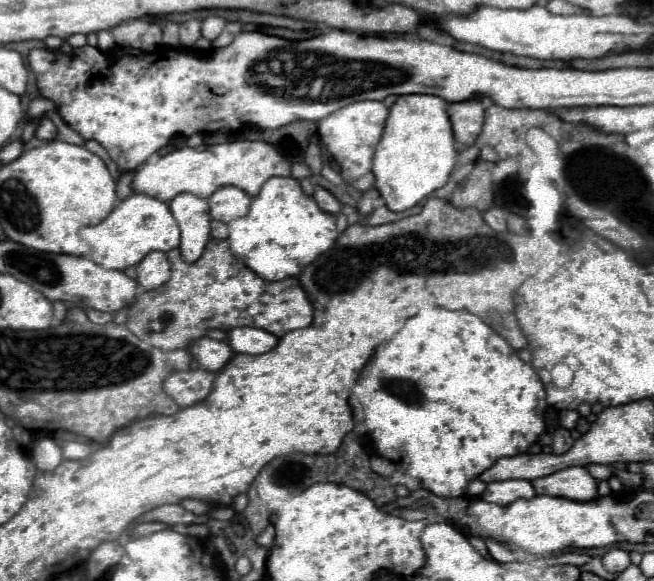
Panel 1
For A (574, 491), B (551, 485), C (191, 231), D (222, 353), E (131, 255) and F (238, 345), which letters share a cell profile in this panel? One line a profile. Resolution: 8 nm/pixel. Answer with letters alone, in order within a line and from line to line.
A B
C
D
E
F

